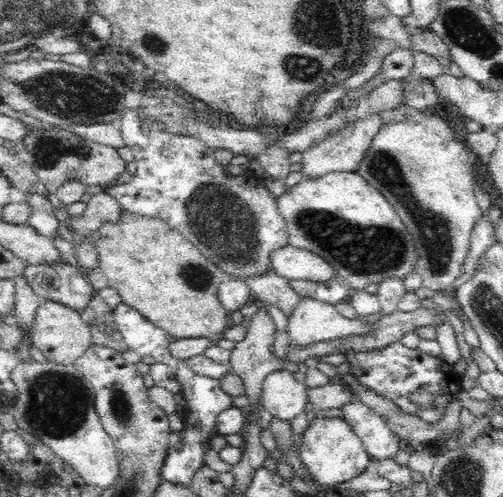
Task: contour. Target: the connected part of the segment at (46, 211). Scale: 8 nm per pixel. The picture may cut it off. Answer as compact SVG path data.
M38 193L29 194L25 201L22 201L28 206L28 225L38 232L38 235L55 239L60 226L58 219L54 216L54 207L50 201L38 195Z

